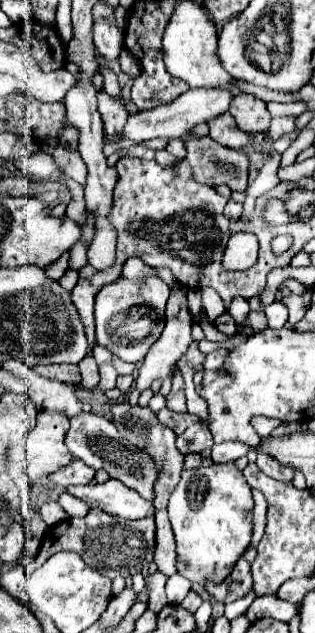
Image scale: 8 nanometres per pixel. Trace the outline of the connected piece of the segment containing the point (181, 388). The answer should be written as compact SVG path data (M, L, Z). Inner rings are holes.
M177 370L173 374L173 386L167 396L167 406L175 412L187 412L187 408L185 408L185 382L181 376L181 370Z

